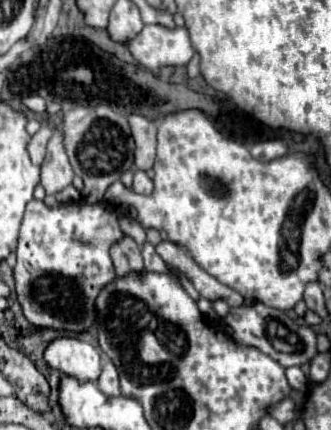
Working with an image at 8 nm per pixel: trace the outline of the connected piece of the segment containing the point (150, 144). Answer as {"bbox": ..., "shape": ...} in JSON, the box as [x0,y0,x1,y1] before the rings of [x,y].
{"bbox":[129,115,157,171],"shape":[[[129,115],[131,133],[135,139],[135,167],[149,171],[155,161],[157,147],[157,123],[143,115]]]}

